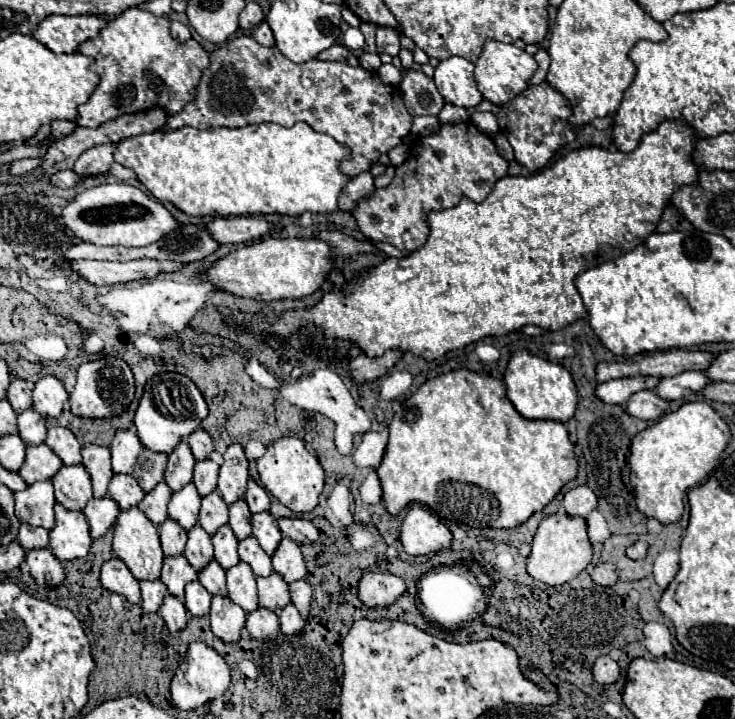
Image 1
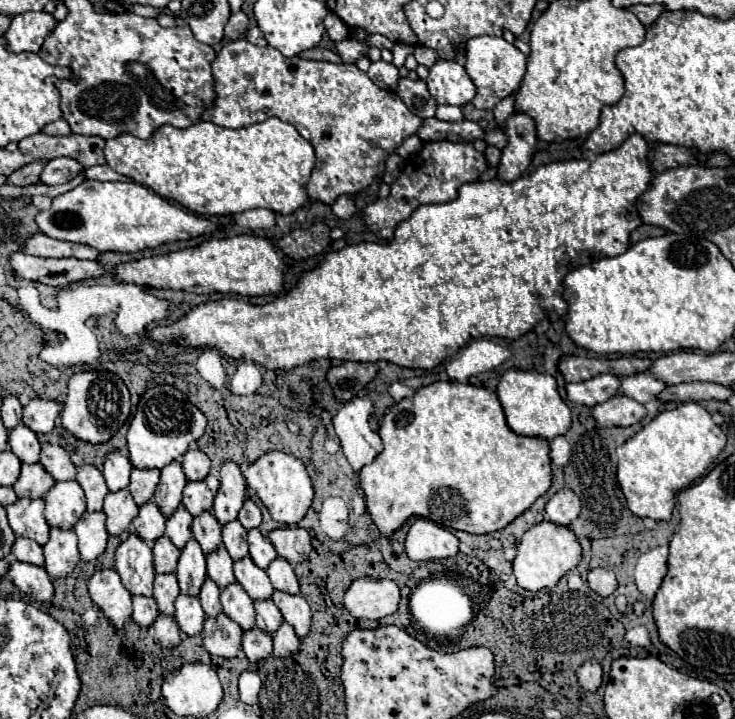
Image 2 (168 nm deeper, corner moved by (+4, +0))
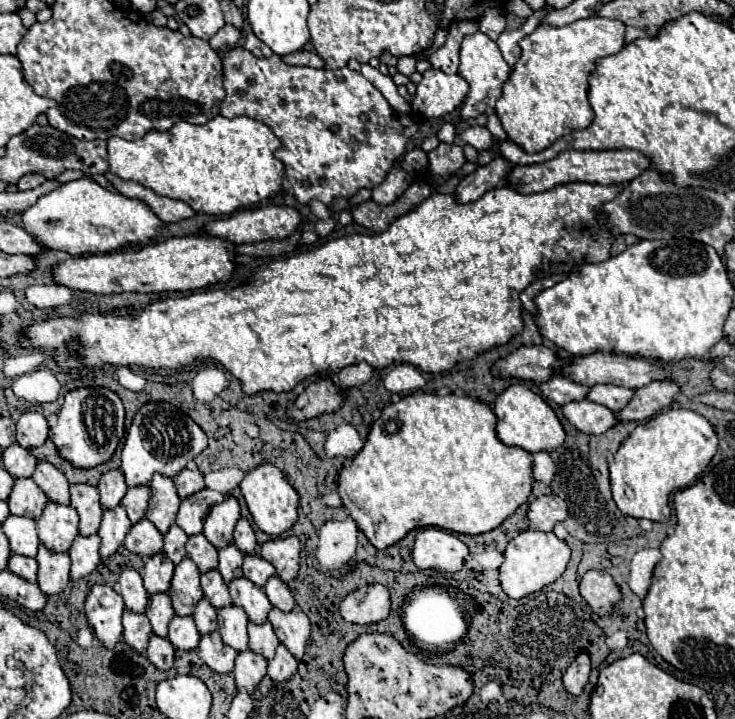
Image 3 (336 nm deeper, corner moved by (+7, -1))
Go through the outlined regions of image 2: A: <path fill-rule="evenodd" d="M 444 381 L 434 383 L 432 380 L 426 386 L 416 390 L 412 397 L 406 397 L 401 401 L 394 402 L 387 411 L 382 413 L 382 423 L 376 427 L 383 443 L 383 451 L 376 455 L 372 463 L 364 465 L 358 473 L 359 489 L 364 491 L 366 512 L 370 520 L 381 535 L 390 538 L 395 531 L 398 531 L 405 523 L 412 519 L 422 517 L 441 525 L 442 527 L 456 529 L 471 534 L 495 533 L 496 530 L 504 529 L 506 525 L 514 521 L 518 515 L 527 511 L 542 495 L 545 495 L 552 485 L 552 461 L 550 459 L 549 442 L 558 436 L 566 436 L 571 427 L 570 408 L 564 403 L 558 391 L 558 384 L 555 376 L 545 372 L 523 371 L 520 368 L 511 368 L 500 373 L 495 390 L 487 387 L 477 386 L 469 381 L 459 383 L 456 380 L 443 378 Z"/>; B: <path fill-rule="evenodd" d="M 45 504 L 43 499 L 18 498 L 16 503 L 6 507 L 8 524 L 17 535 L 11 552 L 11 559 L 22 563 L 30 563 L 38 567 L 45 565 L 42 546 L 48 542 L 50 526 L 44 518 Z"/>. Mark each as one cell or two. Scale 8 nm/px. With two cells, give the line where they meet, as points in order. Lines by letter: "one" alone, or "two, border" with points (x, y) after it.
A: two, border (495, 390), (505, 421), (515, 432), (524, 436), (539, 436), (549, 441)
B: two, border (17, 537), (31, 538), (41, 546)

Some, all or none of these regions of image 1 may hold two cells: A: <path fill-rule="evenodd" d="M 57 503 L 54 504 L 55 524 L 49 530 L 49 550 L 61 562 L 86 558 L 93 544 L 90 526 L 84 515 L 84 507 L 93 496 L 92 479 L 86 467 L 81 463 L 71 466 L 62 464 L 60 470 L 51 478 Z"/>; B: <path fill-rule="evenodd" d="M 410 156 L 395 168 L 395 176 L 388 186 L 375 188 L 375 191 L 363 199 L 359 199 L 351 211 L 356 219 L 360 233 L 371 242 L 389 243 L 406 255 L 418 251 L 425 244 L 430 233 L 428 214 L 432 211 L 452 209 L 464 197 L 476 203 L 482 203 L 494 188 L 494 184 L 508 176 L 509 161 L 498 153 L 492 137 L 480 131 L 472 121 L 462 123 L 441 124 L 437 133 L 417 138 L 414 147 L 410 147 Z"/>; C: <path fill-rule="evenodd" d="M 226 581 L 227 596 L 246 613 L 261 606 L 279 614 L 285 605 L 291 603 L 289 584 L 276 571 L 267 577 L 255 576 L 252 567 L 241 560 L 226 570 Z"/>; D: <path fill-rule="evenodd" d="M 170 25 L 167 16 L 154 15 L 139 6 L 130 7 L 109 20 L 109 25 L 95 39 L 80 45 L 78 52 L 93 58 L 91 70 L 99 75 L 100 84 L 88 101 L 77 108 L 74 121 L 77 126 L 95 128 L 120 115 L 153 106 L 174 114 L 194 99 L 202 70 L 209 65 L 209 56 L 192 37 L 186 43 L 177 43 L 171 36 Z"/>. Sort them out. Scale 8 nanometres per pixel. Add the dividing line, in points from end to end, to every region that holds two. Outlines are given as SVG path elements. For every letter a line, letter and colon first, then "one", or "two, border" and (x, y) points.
A: two, border (57, 503), (59, 502), (69, 509), (82, 510)
B: one
C: two, border (257, 576), (255, 580), (259, 605)
D: one

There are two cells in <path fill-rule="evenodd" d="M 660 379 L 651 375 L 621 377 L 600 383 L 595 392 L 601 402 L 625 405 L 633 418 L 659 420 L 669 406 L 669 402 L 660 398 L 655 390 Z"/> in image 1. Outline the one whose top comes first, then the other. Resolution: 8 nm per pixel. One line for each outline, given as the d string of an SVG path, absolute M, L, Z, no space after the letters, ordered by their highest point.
M635 375L621 377L600 383L596 388L596 396L607 404L625 405L637 391L655 389L661 377L651 375Z
M655 389L637 391L625 404L625 410L633 418L645 421L659 420L668 409L669 402L660 398Z

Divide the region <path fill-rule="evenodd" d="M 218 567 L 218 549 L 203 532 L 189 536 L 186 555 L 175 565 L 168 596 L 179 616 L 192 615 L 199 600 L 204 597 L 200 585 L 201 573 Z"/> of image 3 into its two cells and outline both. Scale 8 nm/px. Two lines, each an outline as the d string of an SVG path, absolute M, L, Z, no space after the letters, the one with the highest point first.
M203 532L189 536L186 541L186 556L197 564L199 573L205 573L218 567L218 549L207 540Z
M189 556L175 565L168 596L171 597L173 609L179 616L192 615L199 600L204 597L200 585L201 573L197 564Z

